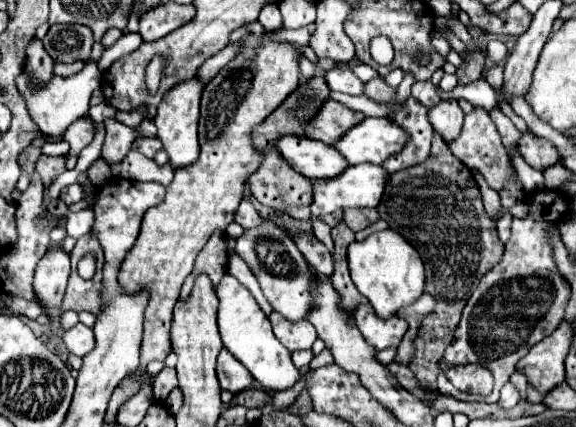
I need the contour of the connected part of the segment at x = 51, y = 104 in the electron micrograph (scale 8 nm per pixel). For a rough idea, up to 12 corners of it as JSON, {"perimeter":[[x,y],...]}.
{"perimeter":[[87,61],[69,77],[17,87],[37,127],[57,137],[89,117],[103,73]]}

